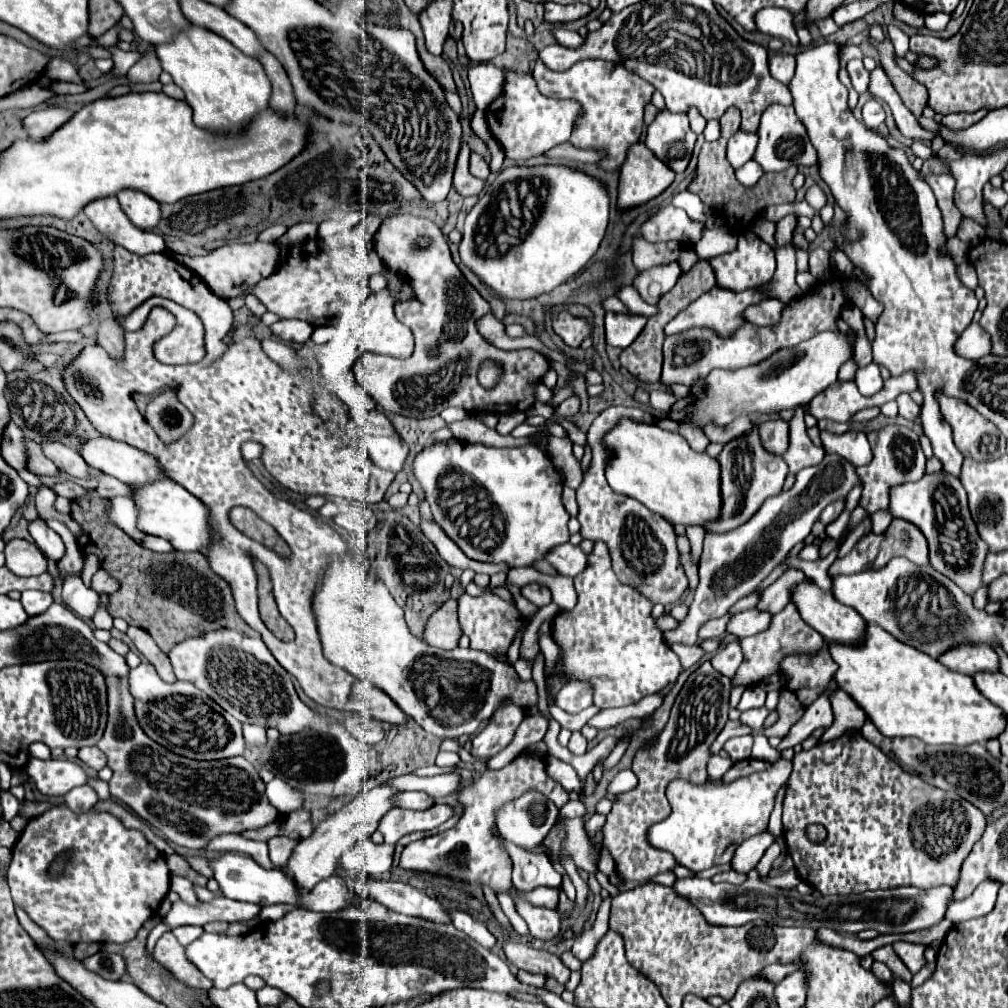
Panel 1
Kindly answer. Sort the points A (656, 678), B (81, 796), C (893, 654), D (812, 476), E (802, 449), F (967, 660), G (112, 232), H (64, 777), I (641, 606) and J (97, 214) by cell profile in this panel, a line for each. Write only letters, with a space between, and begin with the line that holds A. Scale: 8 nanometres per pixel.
A I
B
C
D
E
F
G J
H

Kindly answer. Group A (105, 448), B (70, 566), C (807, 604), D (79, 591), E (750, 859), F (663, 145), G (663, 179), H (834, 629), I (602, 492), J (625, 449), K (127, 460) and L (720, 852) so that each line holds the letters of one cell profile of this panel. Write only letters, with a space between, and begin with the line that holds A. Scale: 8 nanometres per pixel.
A K
B
C H
D
E
F
G
I
J
L

